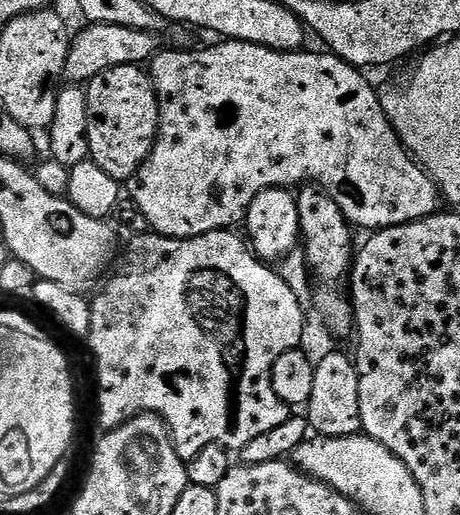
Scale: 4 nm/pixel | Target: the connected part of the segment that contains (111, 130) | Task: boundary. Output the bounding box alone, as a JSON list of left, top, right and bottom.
[85,64,159,182]

